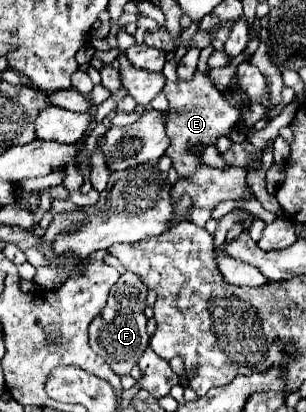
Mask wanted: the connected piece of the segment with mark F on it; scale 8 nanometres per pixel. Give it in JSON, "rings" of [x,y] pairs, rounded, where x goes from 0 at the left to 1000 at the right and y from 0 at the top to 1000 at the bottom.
{"rings":[[[435,660],[395,665],[382,689],[369,694],[356,728],[324,767],[304,772],[291,791],[291,835],[297,845],[376,898],[376,908],[402,913],[422,908],[428,893],[448,883],[448,869],[474,854],[487,840],[487,811],[480,811],[480,767],[474,767],[474,738],[480,733],[480,694],[461,684],[461,675]]]}

